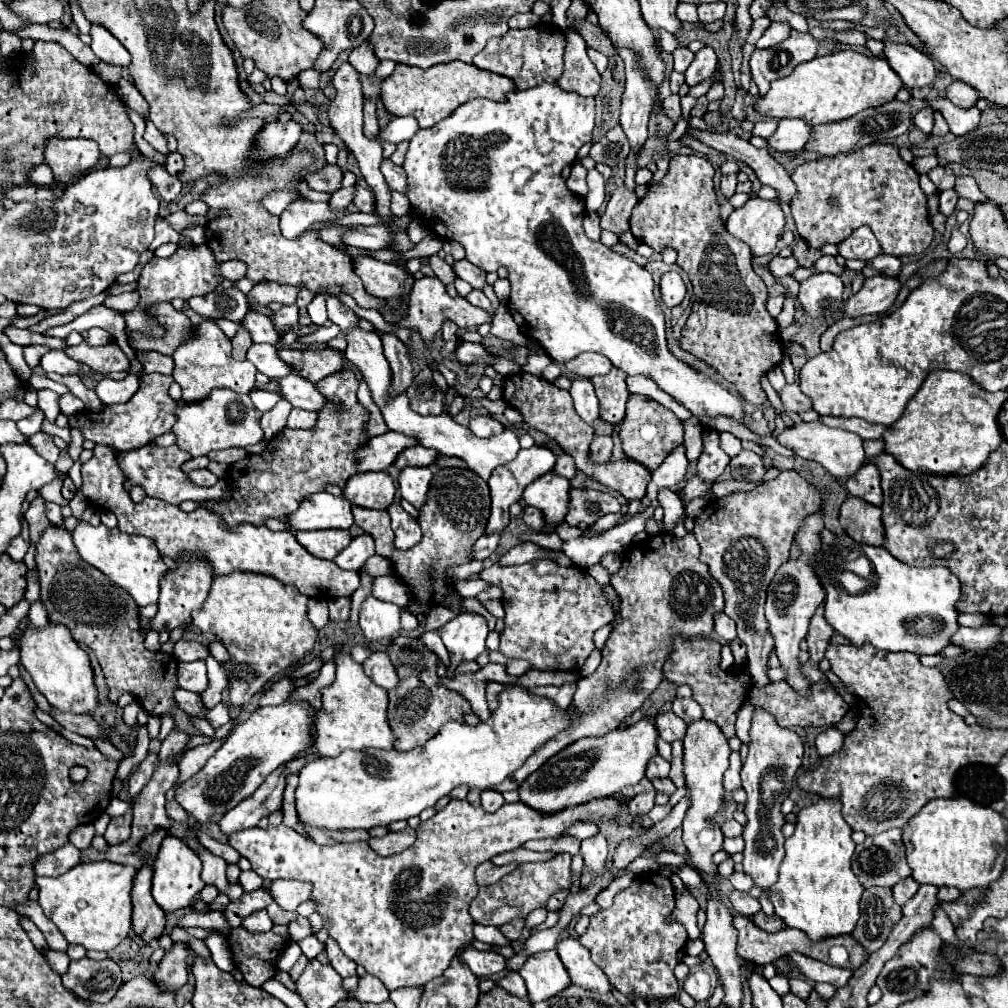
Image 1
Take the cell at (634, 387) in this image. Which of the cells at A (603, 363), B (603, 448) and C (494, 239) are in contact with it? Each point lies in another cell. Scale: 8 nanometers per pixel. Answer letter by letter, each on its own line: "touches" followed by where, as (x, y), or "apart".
A: apart
B: apart
C: touches (663, 391)

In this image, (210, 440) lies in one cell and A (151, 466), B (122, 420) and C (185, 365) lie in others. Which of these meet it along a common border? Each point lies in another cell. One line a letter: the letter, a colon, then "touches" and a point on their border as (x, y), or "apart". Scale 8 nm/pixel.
A: touches (183, 450)
B: touches (176, 416)
C: touches (210, 394)

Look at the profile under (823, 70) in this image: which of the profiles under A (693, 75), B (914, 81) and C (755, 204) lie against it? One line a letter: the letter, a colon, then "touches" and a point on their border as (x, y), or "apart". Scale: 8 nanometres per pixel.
A: apart
B: touches (893, 70)
C: apart

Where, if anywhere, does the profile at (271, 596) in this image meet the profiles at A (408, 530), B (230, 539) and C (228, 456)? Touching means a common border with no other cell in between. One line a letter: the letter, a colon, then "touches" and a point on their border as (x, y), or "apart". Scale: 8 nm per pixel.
A: apart
B: touches (266, 574)
C: apart

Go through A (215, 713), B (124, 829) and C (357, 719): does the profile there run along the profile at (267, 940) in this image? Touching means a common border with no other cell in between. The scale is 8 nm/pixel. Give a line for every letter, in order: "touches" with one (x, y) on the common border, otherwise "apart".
A: apart
B: apart
C: apart

